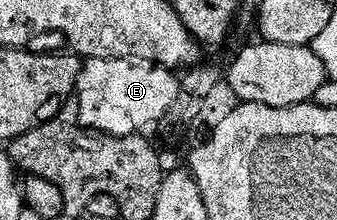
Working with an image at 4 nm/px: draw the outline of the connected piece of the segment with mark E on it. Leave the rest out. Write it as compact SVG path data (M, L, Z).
M114 57L113 59L102 59L106 61L94 61L85 66L80 78L80 99L82 123L93 130L101 130L106 134L114 134L117 137L137 134L145 130L145 125L153 121L161 122L172 103L178 98L180 88L179 78L173 77L171 70L166 67L159 67L149 59L136 57Z

